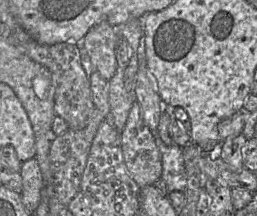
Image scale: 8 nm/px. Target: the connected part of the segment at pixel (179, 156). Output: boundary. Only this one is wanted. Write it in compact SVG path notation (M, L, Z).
M157 130L152 132L162 159L161 178L166 184L168 192L184 192L187 185L187 177L182 147L176 144L166 145L160 138Z

